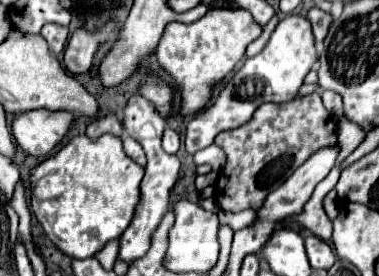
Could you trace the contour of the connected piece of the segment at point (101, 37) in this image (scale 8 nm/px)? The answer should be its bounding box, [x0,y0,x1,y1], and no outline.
[65,23,117,75]

